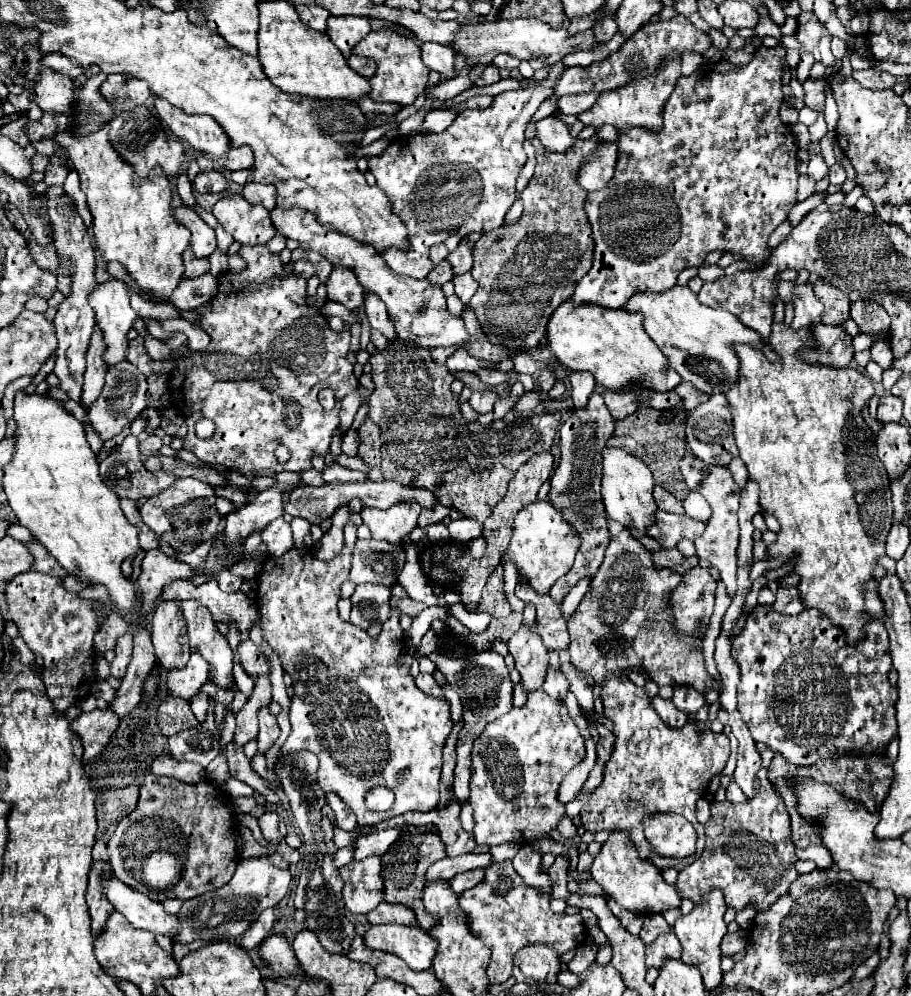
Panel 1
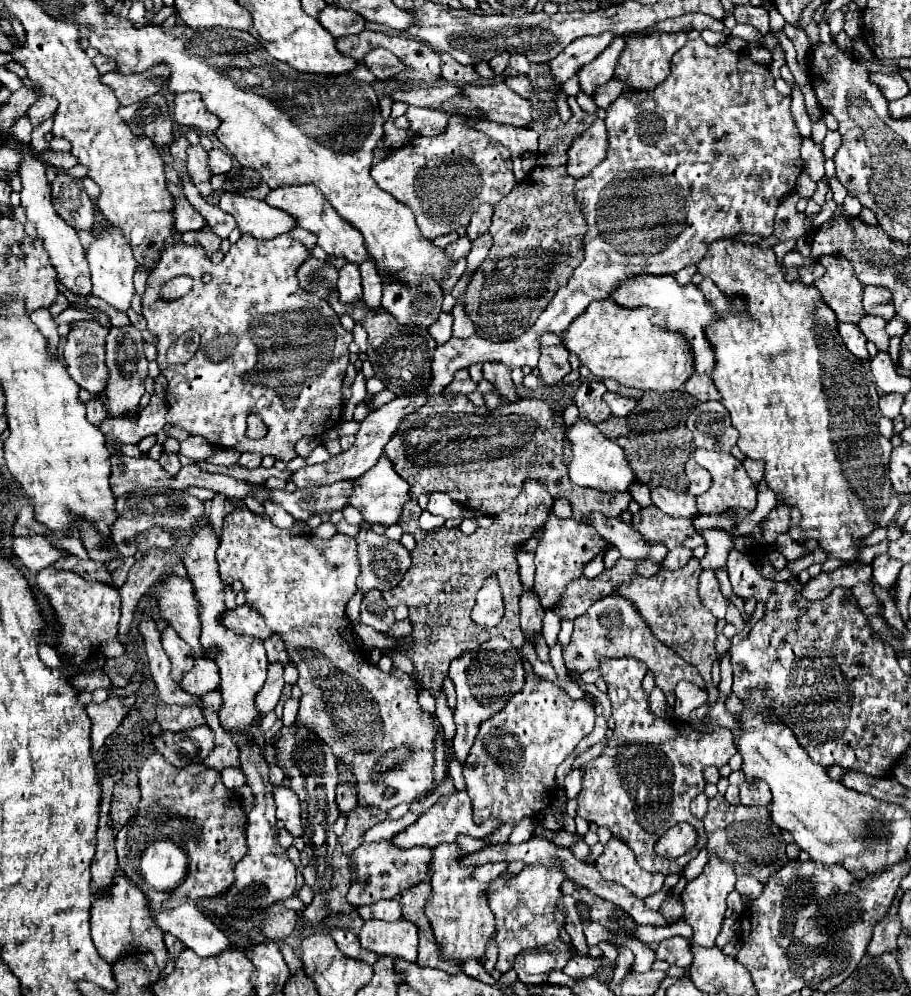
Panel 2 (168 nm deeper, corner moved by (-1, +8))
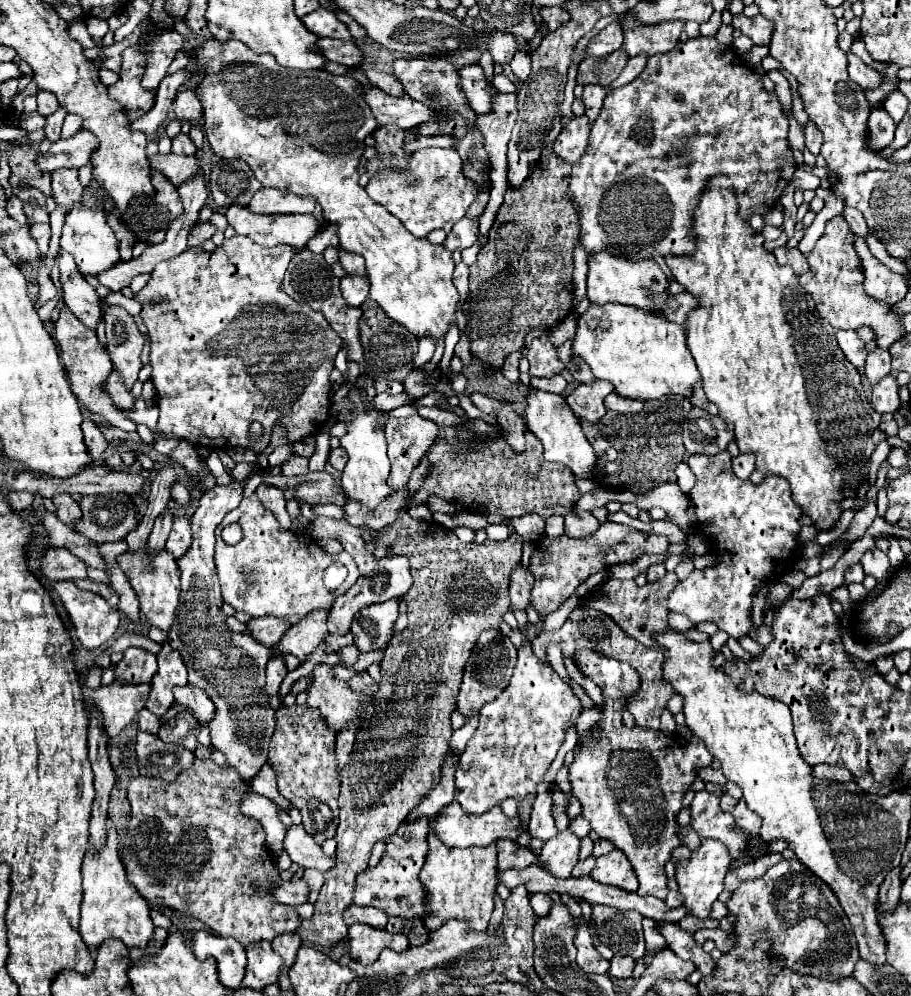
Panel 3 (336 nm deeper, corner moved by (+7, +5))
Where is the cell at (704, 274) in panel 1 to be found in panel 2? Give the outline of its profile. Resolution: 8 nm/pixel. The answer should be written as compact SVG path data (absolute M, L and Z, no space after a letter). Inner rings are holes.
M719 239L711 245L711 249L707 251L707 257L703 257L703 261L697 263L697 269L703 277L711 277L715 281L715 285L729 297L733 295L743 295L747 299L747 313L739 315L739 313L727 313L721 315L719 321L711 327L707 327L707 339L711 341L711 345L715 347L715 371L713 371L713 381L715 387L719 389L719 393L723 395L721 403L725 405L725 409L731 415L731 423L733 427L739 431L739 449L751 457L751 459L761 459L765 461L765 481L769 485L769 489L773 489L773 493L787 505L795 507L801 511L801 533L807 539L817 539L819 547L827 553L829 559L841 559L845 563L853 563L857 561L857 553L865 547L863 539L875 531L879 527L879 515L883 515L885 507L891 501L893 489L891 489L891 481L887 477L887 465L889 465L889 453L893 449L891 441L885 439L879 433L879 407L877 407L877 387L871 379L871 371L869 365L865 361L859 361L857 357L853 357L853 353L849 353L849 349L843 345L839 331L837 331L837 317L835 313L823 303L817 287L807 287L801 285L797 281L787 283L783 277L781 267L775 261L775 253L773 249L759 249L755 245L745 245L745 243L737 243L731 239Z

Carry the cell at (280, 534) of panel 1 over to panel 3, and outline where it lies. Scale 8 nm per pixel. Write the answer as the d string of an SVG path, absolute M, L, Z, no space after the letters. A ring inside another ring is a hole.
M263 482L263 484L257 488L257 496L259 496L259 500L265 504L265 508L269 508L269 510L277 516L279 524L281 524L285 530L289 530L291 518L289 518L289 514L287 514L287 510L285 510L285 494L283 494L283 490L277 488L277 486L273 486L273 484L265 484L265 482Z

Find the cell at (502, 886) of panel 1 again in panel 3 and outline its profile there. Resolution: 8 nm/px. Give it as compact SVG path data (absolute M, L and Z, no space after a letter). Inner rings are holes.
M567 828L545 842L539 858L545 860L547 870L553 876L571 876L573 866L579 862L579 846L581 840Z

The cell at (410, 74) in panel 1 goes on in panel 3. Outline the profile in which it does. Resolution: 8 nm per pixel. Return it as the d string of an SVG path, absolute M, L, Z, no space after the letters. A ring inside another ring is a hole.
M319 38L315 44L315 52L323 54L327 60L333 60L333 62L343 64L343 66L355 66L363 60L363 52L355 46L355 42Z

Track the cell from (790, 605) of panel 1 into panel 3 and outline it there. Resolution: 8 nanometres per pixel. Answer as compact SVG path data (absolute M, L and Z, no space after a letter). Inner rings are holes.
M857 562L857 564L853 564L847 572L845 572L845 582L847 584L851 584L851 582L863 582L863 578L865 578L865 572L863 572L863 566Z

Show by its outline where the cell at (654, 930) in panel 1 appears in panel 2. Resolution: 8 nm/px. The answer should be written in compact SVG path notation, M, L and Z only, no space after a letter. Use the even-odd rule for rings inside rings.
M665 899L659 911L663 913L663 917L667 917L667 921L675 923L675 917L681 917L681 915L683 915L681 899Z

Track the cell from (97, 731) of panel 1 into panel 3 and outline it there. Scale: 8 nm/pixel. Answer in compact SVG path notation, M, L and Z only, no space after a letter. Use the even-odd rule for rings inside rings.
M113 682L109 686L99 686L91 690L83 686L83 696L87 708L97 708L103 714L103 726L107 736L117 736L139 710L143 710L147 696L151 692L151 684L119 684Z

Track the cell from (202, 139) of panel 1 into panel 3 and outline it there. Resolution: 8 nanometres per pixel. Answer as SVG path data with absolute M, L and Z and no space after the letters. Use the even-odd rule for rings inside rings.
M183 90L175 96L173 112L181 122L197 122L201 118L201 102L193 90Z

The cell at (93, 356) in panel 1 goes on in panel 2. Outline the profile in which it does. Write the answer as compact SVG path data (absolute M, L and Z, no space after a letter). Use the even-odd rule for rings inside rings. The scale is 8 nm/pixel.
M95 395L91 401L85 403L87 407L87 419L97 427L105 417L107 417L107 411L105 411L105 403L101 401L99 395Z

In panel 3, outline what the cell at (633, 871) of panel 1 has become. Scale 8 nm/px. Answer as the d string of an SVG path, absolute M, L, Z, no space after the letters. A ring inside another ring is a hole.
M617 848L611 854L605 854L597 860L597 864L591 872L591 878L595 882L615 886L615 888L621 888L621 890L627 890L627 892L637 890L635 872L631 872L631 862Z

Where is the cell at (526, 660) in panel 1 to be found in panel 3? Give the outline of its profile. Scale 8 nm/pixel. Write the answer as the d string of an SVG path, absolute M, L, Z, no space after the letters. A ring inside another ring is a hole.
M521 564L511 572L511 586L509 586L509 596L511 596L511 610L515 608L527 608L531 602L531 586L533 586L533 576L531 570L523 568Z

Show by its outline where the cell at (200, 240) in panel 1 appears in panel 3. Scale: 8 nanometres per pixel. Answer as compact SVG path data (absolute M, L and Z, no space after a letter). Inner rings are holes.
M153 172L153 188L155 188L155 192L151 196L147 196L147 194L135 196L135 200L131 200L131 204L127 206L127 212L123 212L123 216L121 216L121 224L129 232L133 232L137 242L145 242L145 244L163 242L169 224L183 212L183 204L177 194L177 188L161 172Z

